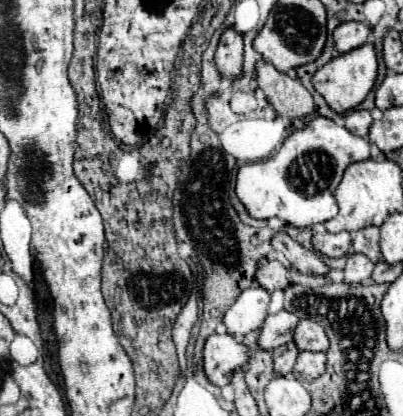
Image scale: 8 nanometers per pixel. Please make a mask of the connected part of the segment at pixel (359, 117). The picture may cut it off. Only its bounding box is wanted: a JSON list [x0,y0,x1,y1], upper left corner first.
[345,110,373,136]

